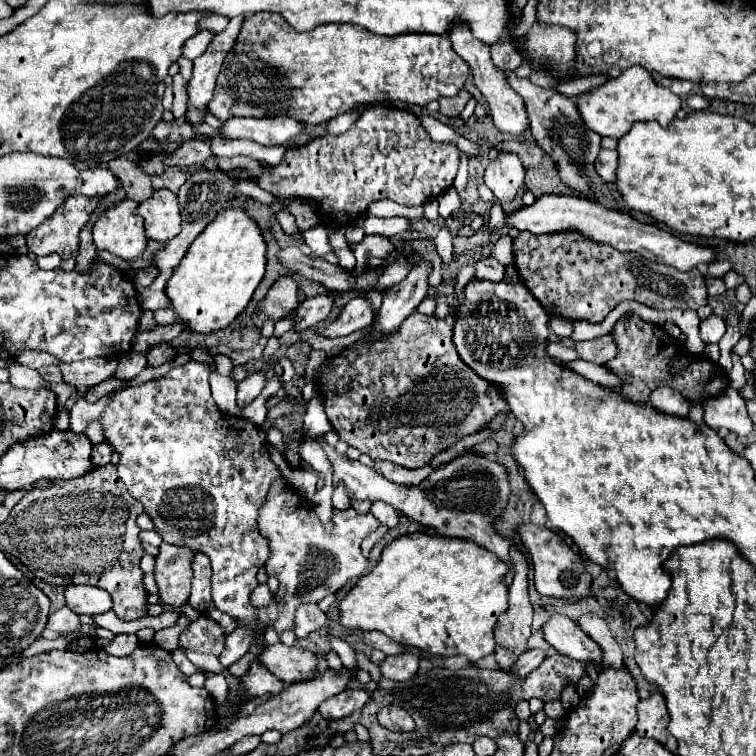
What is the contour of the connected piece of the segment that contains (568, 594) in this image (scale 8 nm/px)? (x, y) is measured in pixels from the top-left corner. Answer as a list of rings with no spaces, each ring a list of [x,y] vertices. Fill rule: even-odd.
[[[533,523],[523,525],[519,529],[519,535],[523,539],[523,545],[531,553],[531,563],[533,563],[533,571],[535,571],[535,579],[537,579],[537,591],[541,595],[565,599],[569,603],[575,603],[589,595],[593,579],[587,573],[579,553],[575,553],[575,549],[571,545],[567,545],[563,537],[559,537],[555,531],[551,531],[547,527],[537,527]]]

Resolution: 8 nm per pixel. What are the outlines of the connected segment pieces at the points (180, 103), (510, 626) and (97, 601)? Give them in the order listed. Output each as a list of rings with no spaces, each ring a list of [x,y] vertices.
[[[180,73],[173,76],[173,109],[171,113],[177,117],[183,117],[187,113],[187,83]]]
[[[511,547],[511,563],[515,565],[515,577],[513,577],[513,583],[509,585],[509,607],[497,619],[497,625],[495,625],[495,643],[497,643],[495,659],[503,671],[509,671],[511,665],[515,663],[515,659],[525,651],[525,645],[527,645],[527,639],[531,633],[531,617],[533,617],[533,607],[529,603],[529,593],[527,593],[529,563],[517,547]]]
[[[69,585],[65,589],[65,603],[75,615],[99,615],[111,611],[111,595],[99,587]]]

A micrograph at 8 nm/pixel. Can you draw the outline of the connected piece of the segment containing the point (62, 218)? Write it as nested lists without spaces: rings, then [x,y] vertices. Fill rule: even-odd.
[[[67,197],[63,205],[47,219],[39,229],[25,235],[27,249],[31,255],[43,257],[57,253],[61,259],[77,255],[77,235],[81,227],[89,221],[93,209],[97,209],[101,197]]]

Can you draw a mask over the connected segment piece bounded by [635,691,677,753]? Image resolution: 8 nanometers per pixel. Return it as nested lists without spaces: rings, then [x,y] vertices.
[[[653,691],[647,699],[641,699],[637,705],[637,727],[635,731],[641,737],[649,737],[655,739],[659,743],[663,743],[669,751],[677,751],[677,741],[675,737],[671,737],[671,733],[667,733],[667,725],[669,725],[669,713],[665,707],[665,697],[659,691]]]

